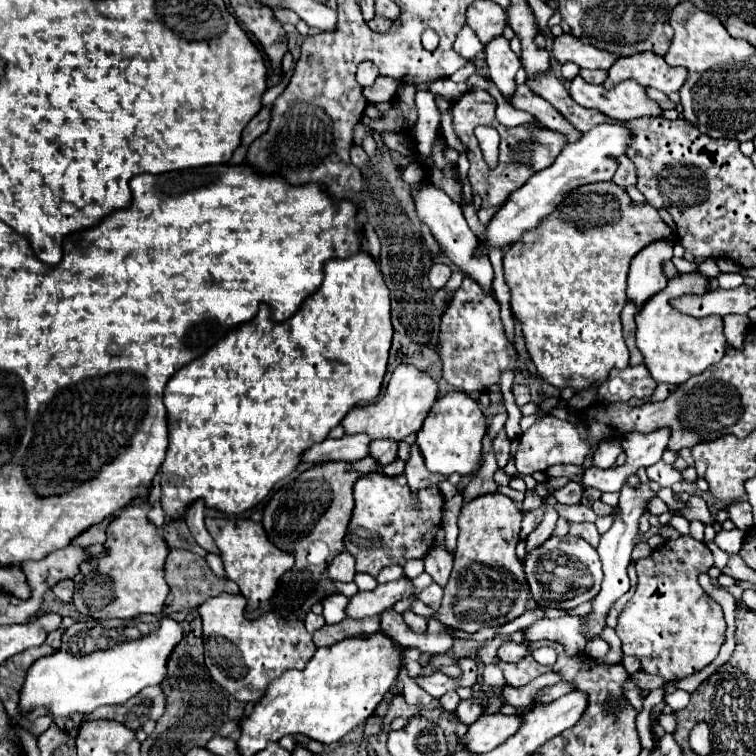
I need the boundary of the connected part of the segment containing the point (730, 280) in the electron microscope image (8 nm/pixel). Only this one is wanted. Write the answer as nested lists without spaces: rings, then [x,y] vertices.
[[[721,273],[717,277],[718,286],[733,289],[743,284],[744,278],[738,273]]]

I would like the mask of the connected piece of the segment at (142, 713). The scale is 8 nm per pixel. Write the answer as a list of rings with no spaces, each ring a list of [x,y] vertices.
[[[154,685],[154,687],[146,687],[144,691],[140,691],[140,695],[132,697],[126,703],[120,703],[116,707],[98,707],[92,713],[74,713],[70,717],[70,721],[74,725],[82,725],[84,721],[106,719],[106,721],[118,721],[136,731],[148,719],[158,721],[164,713],[164,707],[166,707],[164,689],[160,685]]]

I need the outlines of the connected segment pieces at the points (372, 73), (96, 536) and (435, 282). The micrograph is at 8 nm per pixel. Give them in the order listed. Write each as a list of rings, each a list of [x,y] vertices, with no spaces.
[[[362,61],[362,63],[358,65],[356,79],[358,79],[360,85],[368,87],[368,85],[372,85],[372,83],[376,81],[376,77],[378,77],[378,67],[376,67],[372,61]]]
[[[102,521],[100,525],[96,527],[90,527],[88,531],[84,531],[82,535],[78,535],[72,545],[80,545],[80,547],[92,547],[92,545],[102,545],[106,541],[106,527],[108,527],[110,521]]]
[[[434,264],[429,271],[430,284],[436,290],[442,288],[449,280],[452,269],[448,264]]]

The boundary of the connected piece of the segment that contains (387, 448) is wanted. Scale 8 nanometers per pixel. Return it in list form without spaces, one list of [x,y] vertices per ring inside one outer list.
[[[376,439],[372,441],[370,455],[378,459],[380,465],[388,465],[398,457],[398,441],[394,439]]]

